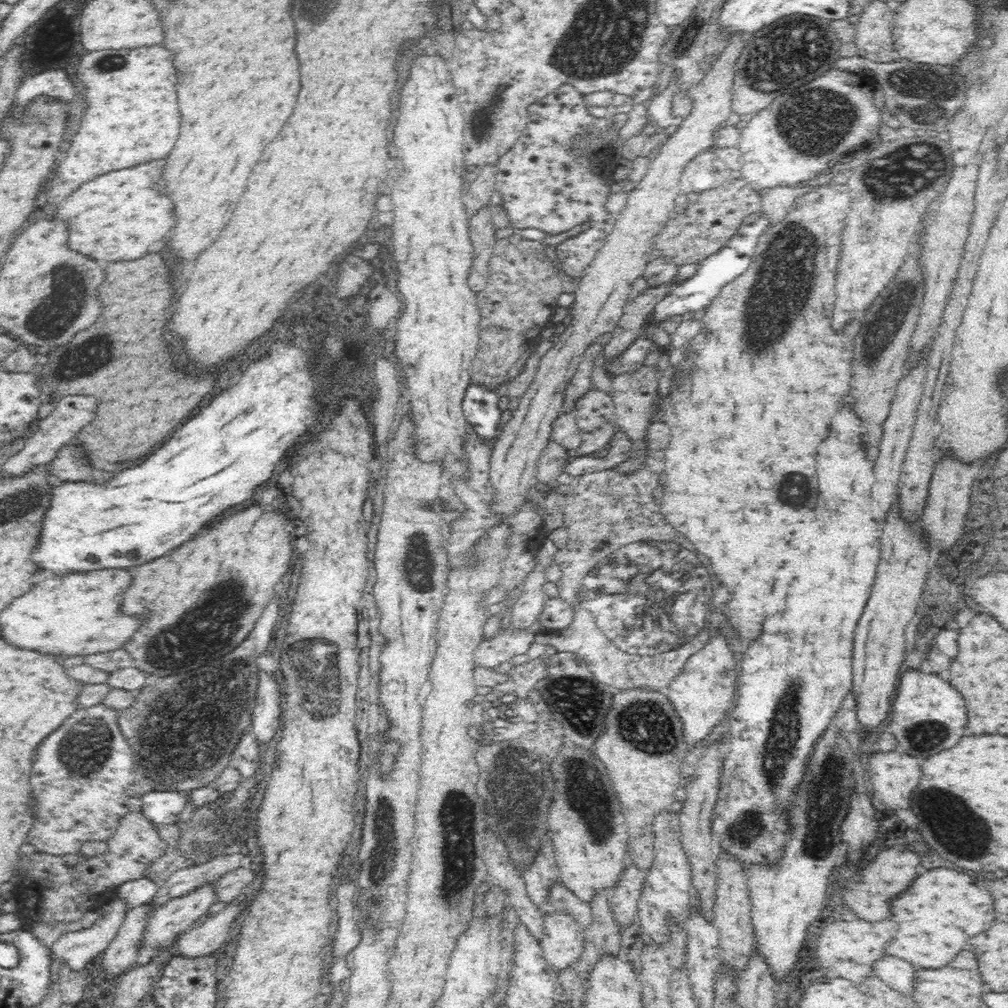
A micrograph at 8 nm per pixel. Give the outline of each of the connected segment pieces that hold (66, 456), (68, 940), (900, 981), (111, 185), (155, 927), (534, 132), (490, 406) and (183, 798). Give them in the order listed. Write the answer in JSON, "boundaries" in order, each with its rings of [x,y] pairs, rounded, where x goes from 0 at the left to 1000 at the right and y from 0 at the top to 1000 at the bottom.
{"boundaries":[[[[75,442],[60,444],[56,449],[56,454],[48,462],[50,470],[54,470],[60,476],[69,476],[69,478],[87,476],[91,470],[91,462],[85,450]]],[[[114,889],[103,898],[103,907],[89,921],[63,926],[49,945],[72,963],[85,963],[115,931],[126,905],[124,893]]],[[[877,948],[867,954],[867,966],[877,972],[885,982],[893,984],[905,984],[905,974],[907,974],[907,960],[903,954],[887,950],[887,948]]],[[[155,159],[109,171],[81,183],[54,212],[54,218],[67,220],[67,246],[93,258],[107,260],[139,256],[137,250],[145,250],[149,242],[161,238],[173,222],[171,198],[165,194],[159,175],[161,159]]],[[[206,875],[202,879],[195,881],[192,885],[187,885],[183,889],[171,891],[161,899],[156,900],[147,910],[144,922],[143,931],[141,931],[141,940],[137,944],[136,958],[144,958],[150,955],[151,950],[158,946],[159,940],[172,943],[172,939],[179,926],[187,924],[190,919],[194,918],[194,913],[200,907],[207,905],[208,899],[214,895],[215,891],[211,876]]],[[[565,83],[557,84],[547,94],[530,103],[521,130],[493,161],[495,168],[490,191],[504,211],[510,227],[534,226],[547,233],[558,232],[579,220],[586,220],[582,228],[552,244],[553,258],[566,275],[578,274],[599,236],[610,225],[611,213],[601,209],[601,199],[606,191],[605,185],[613,175],[607,163],[596,172],[589,172],[585,163],[591,159],[590,154],[585,154],[586,159],[579,154],[573,156],[565,147],[575,133],[605,135],[604,142],[599,146],[598,155],[601,155],[603,147],[613,139],[613,131],[607,131],[607,126],[608,117],[586,115],[578,94]]],[[[466,381],[460,389],[458,408],[464,421],[470,424],[472,432],[484,439],[492,438],[496,426],[498,408],[494,404],[494,391],[478,382]]],[[[167,784],[163,786],[151,785],[140,791],[140,807],[149,815],[162,819],[167,816],[177,816],[178,808],[188,795],[186,786]]]]}

